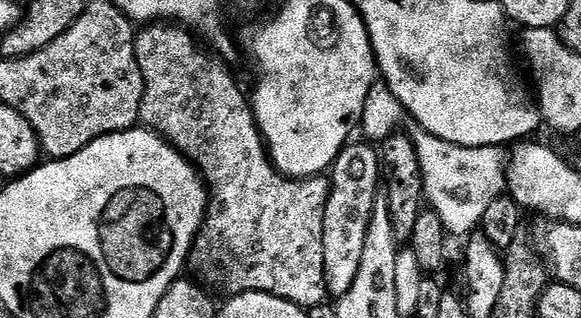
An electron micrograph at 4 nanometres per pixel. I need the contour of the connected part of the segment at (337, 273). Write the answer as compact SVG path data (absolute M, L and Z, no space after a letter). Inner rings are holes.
M349 142L344 145L330 169L328 201L322 222L322 258L329 297L339 298L354 286L362 250L366 250L366 230L370 226L377 196L382 192L380 153L371 143Z

